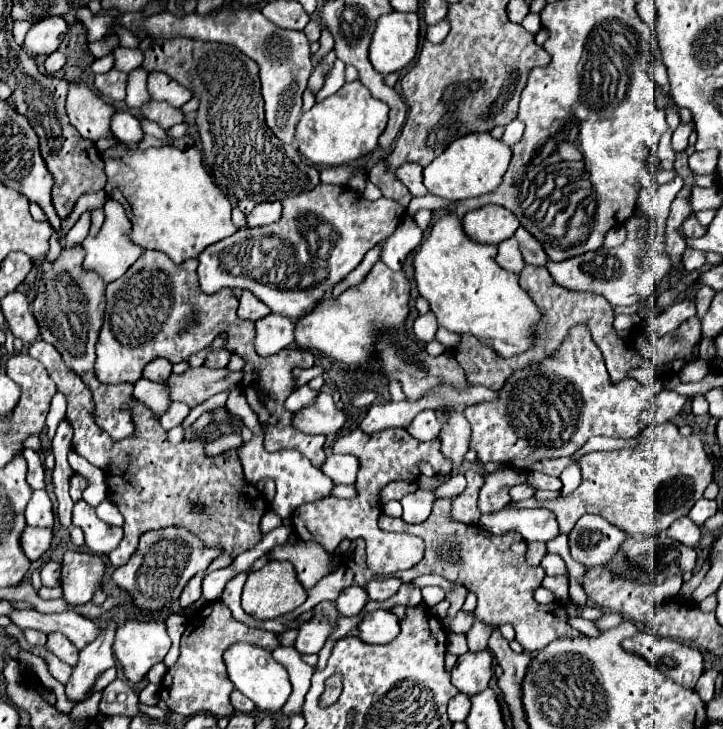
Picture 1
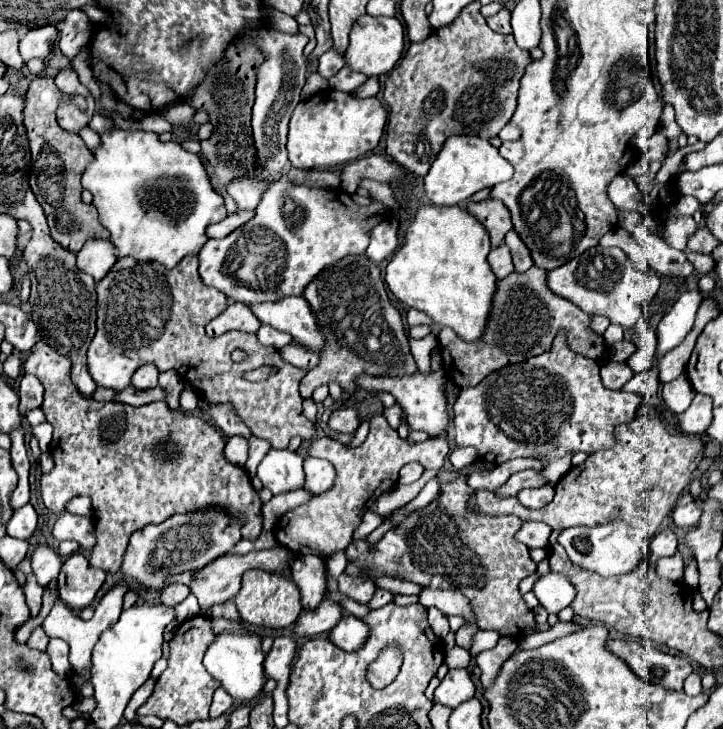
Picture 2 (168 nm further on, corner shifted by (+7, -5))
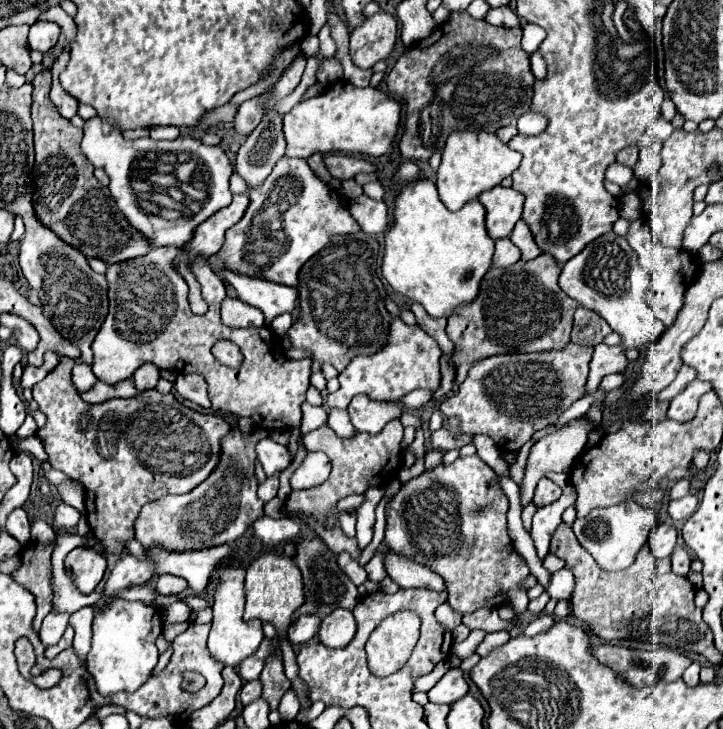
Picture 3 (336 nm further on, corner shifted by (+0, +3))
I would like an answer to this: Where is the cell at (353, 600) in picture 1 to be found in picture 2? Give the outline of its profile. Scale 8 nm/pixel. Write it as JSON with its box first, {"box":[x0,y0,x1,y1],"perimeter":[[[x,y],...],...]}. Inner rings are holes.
{"box":[293,598,343,638],"perimeter":[[[325,598],[315,610],[309,610],[297,618],[293,636],[295,638],[313,638],[321,632],[329,632],[339,622],[341,616],[343,616],[343,610],[339,608],[339,604]]]}

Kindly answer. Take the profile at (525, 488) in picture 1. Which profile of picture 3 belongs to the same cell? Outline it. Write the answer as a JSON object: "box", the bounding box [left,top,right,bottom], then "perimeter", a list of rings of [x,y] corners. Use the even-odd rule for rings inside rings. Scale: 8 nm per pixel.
{"box":[532,478,562,508],"perimeter":[[[544,478],[544,480],[540,480],[538,486],[536,486],[536,492],[534,492],[532,502],[540,508],[540,506],[548,506],[548,504],[552,504],[552,502],[558,500],[560,496],[562,496],[562,488],[560,488],[558,484],[554,484],[552,480]]]}

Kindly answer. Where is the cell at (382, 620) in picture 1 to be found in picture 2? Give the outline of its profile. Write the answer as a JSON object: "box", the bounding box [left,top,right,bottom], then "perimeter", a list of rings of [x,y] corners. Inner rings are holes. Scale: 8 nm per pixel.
{"box":[329,614,369,652],"perimeter":[[[343,614],[343,618],[335,624],[335,628],[329,632],[329,642],[345,652],[357,650],[369,634],[369,626],[365,626],[359,618],[351,614]]]}

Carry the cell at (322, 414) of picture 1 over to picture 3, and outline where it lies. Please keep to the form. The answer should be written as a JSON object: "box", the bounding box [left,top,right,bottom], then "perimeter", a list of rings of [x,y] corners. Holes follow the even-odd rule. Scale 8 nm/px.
{"box":[348,396,402,434],"perimeter":[[[356,396],[348,404],[350,422],[358,432],[376,434],[392,418],[400,418],[402,408],[396,402],[374,402],[366,396]]]}

